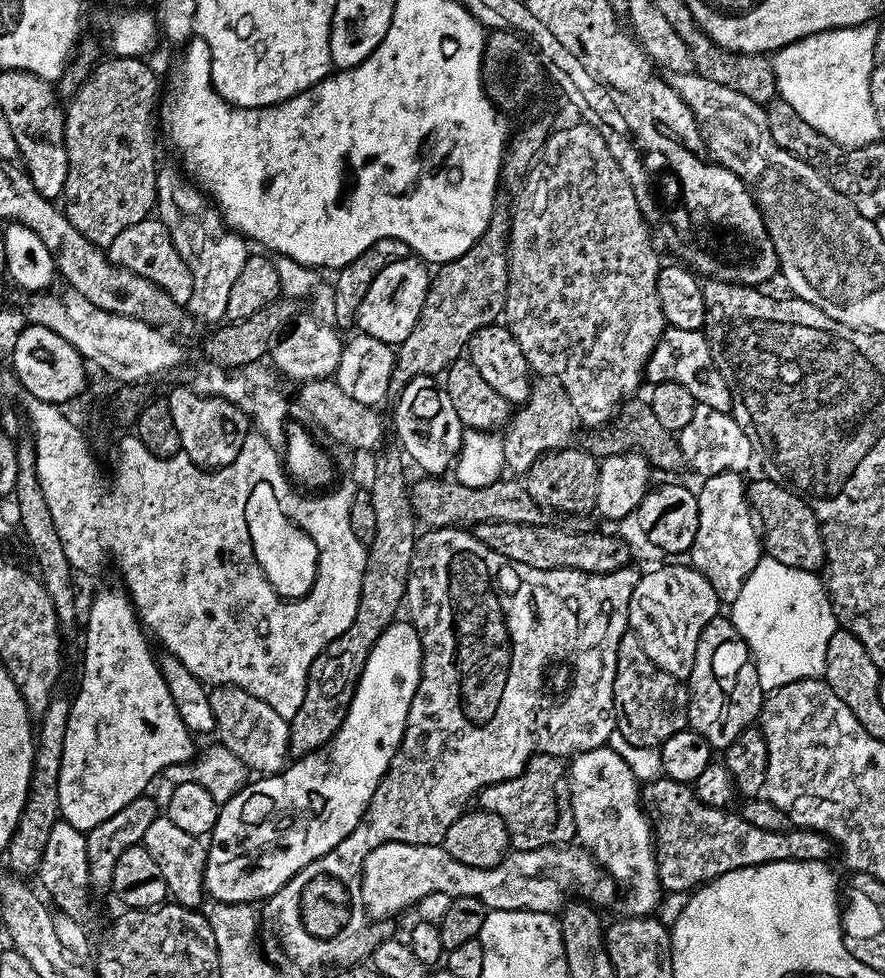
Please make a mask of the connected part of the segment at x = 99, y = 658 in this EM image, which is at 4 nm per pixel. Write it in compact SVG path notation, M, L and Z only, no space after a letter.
M123 587L104 588L88 608L88 621L84 624L84 669L80 672L80 685L71 697L69 721L66 722L65 745L62 747L61 770L58 774L59 815L79 832L88 833L98 822L114 818L118 810L130 806L134 798L149 791L148 783L164 767L187 764L193 759L193 733L182 722L166 690L157 657L152 657L149 637L132 604L132 598Z

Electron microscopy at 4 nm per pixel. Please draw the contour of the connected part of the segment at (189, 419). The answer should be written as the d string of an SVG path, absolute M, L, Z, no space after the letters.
M191 386L174 389L172 393L167 393L166 399L174 418L174 427L178 430L183 455L205 470L224 468L238 458L238 450L242 450L242 442L246 442L250 431L250 421L241 408L218 396L196 392Z

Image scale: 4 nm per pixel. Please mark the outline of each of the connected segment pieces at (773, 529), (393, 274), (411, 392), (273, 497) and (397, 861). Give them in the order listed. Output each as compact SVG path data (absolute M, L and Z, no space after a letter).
M759 478L747 485L748 503L762 525L762 548L786 566L819 573L825 567L824 539L814 510L800 495L783 484Z
M410 254L398 262L390 262L390 266L386 266L386 270L382 270L378 278L370 282L370 290L366 290L362 306L358 306L355 327L374 339L399 346L406 342L406 338L410 338L410 330L414 330L422 314L422 306L426 302L426 294L431 284L429 265L419 256Z
M415 376L399 395L394 426L405 455L430 476L440 476L456 460L465 427L454 408L447 387L434 376Z
M265 478L250 490L246 500L247 530L251 546L260 568L267 576L268 583L275 588L281 599L300 599L306 595L316 580L318 566L317 544L308 533L289 518L282 498Z
M383 843L375 847L366 856L361 872L360 895L363 898L365 913L374 920L386 920L406 908L411 909L418 901L432 893L446 893L452 899L458 897L476 897L483 902L489 911L536 911L559 913L569 901L570 892L578 892L581 899L589 900L595 907L603 908L618 896L616 880L610 876L583 845L558 846L547 844L530 851L509 851L502 862L494 867L468 866L449 856L443 845Z

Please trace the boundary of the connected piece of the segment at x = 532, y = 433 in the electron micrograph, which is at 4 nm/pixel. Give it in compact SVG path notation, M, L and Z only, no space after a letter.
M537 379L532 385L532 392L527 400L511 413L506 425L508 433L503 433L507 467L520 472L516 474L527 473L539 456L545 456L547 452L553 452L555 448L565 447L571 441L568 439L571 438L575 428L578 428L576 411L559 380Z

